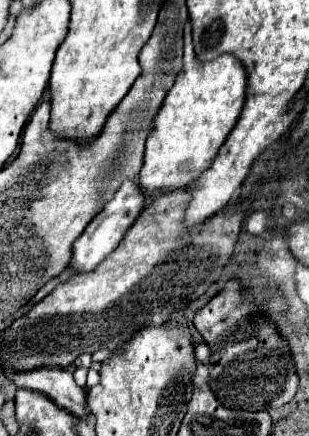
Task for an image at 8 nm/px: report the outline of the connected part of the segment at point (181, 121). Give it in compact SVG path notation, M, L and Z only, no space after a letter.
M189 19L183 38L183 69L177 73L145 145L145 163L139 173L139 183L147 195L153 189L183 189L197 179L237 125L247 97L247 71L235 55L225 53L209 63L197 61Z

